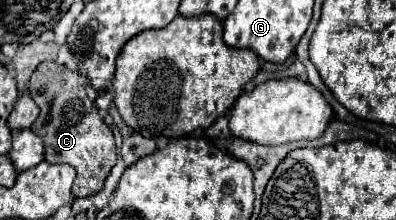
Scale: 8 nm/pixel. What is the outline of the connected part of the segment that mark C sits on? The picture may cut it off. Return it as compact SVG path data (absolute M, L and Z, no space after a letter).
M53 61L43 63L29 81L29 93L41 109L41 115L33 123L33 131L45 139L45 159L49 163L67 163L77 169L77 179L73 183L75 197L89 197L101 191L117 161L113 133L97 115L95 99L83 81L85 79L77 71Z

